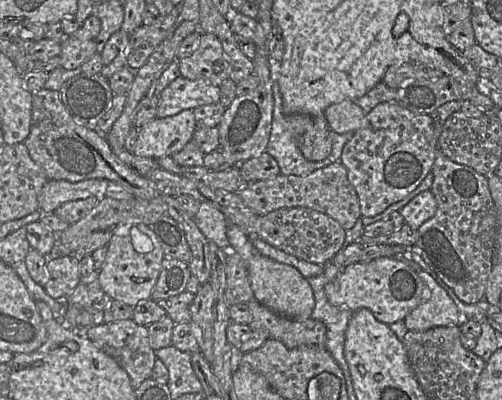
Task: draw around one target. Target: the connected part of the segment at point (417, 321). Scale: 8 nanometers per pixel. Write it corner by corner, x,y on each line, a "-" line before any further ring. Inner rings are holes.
423,269
415,272
424,284
423,298
403,319
407,329
426,331
438,326
459,326
463,318
447,292

